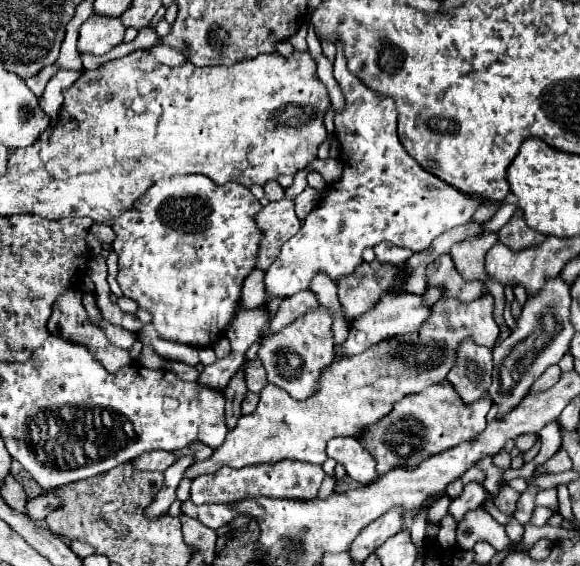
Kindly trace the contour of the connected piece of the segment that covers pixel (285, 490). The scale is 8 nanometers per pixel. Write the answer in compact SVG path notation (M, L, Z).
M277 461L277 463L257 463L257 465L245 465L241 469L233 467L221 467L221 471L201 475L193 479L191 485L191 501L195 505L205 503L233 503L237 499L245 497L279 497L279 499L309 499L315 497L321 483L325 479L325 473L321 465L313 463L301 463L301 461Z

